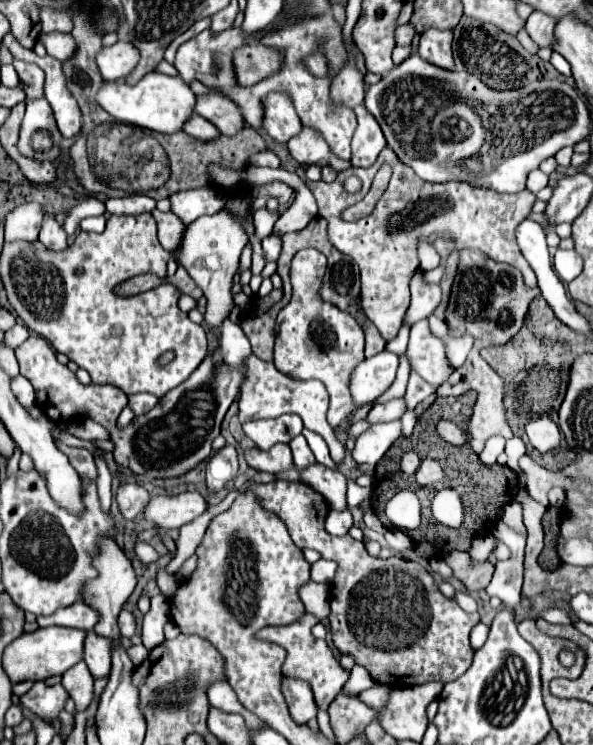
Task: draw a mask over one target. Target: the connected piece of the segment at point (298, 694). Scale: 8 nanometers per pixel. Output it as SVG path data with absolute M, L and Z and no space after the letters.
M282 677L280 689L284 693L284 699L288 703L288 709L294 721L308 723L308 719L316 717L314 693L306 681L294 679L294 677Z

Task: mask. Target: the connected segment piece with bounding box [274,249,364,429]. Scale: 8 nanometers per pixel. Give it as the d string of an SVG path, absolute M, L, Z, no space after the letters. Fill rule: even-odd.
M302 249L292 259L292 299L276 319L276 349L274 365L292 379L318 379L330 393L328 423L338 429L356 411L350 395L352 371L364 361L362 327L348 313L330 303L322 303L318 289L326 271L326 257L316 249Z

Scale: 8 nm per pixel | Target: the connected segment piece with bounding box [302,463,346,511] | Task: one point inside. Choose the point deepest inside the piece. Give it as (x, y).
(332, 486)

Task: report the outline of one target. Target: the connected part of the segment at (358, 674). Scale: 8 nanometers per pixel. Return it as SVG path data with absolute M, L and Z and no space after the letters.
M354 665L354 669L350 671L350 679L346 681L344 689L348 693L362 693L362 691L369 689L375 685L375 681L362 665Z

